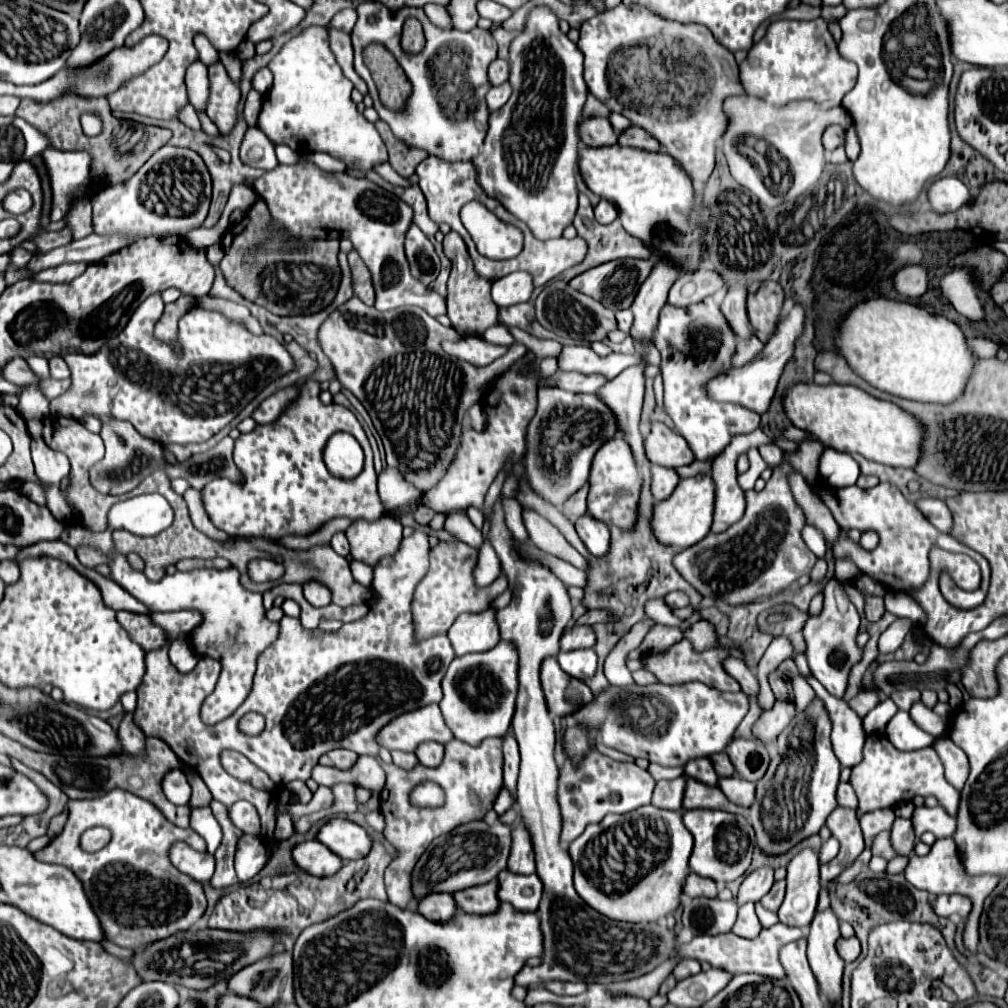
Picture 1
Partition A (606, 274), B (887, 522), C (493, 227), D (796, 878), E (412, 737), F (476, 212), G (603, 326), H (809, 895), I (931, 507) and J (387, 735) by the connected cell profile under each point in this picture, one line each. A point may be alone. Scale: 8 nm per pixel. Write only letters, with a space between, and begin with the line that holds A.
A
B
C F
D H
E J
G
I

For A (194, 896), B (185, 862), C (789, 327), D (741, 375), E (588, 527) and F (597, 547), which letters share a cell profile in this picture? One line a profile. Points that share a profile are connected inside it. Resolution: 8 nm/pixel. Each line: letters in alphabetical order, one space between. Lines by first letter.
A
B
C D
E F

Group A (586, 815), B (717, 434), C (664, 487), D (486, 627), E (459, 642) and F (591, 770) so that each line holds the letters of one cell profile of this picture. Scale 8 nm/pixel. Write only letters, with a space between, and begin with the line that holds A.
A F
B
C
D E

